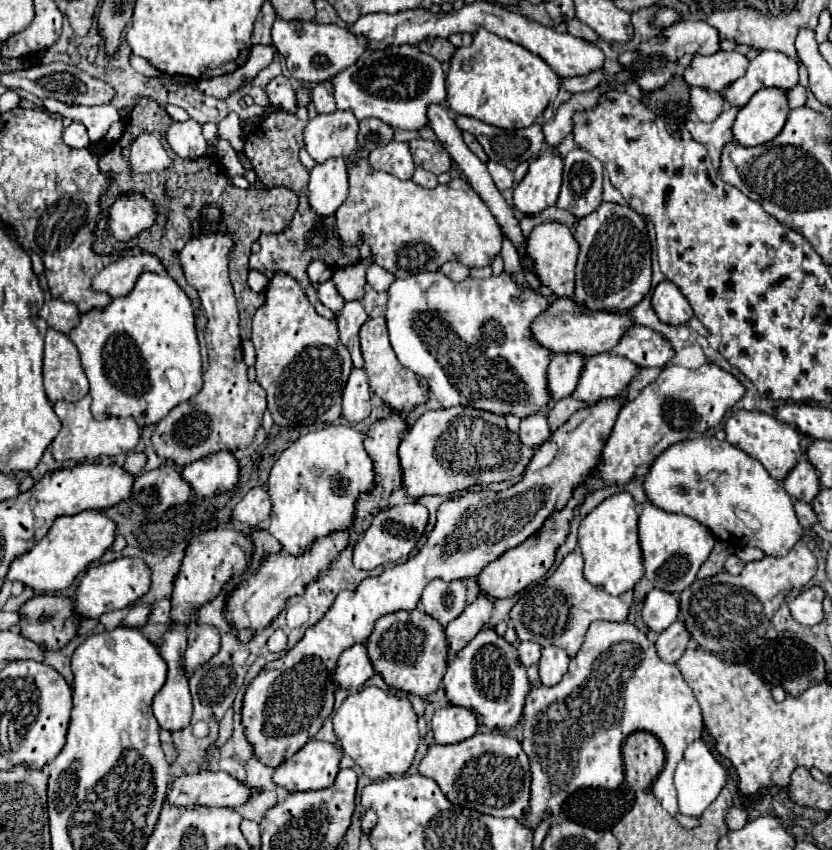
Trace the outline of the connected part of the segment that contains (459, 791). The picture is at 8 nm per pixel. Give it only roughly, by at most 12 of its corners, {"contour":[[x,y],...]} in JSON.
{"contour":[[516,738],[428,746],[418,772],[464,808],[520,818],[530,766]]}

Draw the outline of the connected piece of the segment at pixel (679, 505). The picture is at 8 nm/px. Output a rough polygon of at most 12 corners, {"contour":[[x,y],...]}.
{"contour":[[730,442],[666,448],[646,496],[730,546],[786,556],[786,490]]}

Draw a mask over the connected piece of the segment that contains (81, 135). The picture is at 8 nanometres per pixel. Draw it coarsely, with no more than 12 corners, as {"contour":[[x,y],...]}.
{"contour":[[76,122],[64,128],[64,142],[70,148],[88,148],[86,128]]}

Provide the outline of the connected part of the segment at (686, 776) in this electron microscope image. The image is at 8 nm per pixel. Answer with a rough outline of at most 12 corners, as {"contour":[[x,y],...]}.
{"contour":[[692,742],[674,784],[684,816],[698,818],[726,784],[706,742]]}

